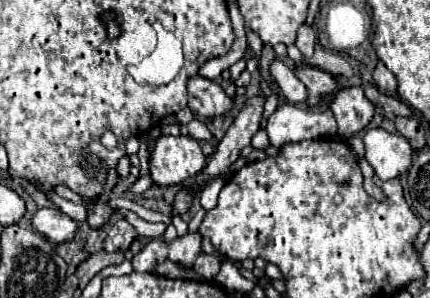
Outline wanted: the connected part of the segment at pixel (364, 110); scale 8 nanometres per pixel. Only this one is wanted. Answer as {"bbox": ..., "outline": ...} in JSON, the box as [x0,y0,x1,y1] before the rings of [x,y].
{"bbox":[328,86,374,138],"outline":[[[362,86],[342,88],[328,104],[338,122],[338,134],[350,138],[360,132],[374,116],[374,104],[366,98]]]}

